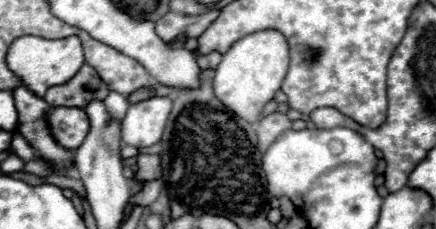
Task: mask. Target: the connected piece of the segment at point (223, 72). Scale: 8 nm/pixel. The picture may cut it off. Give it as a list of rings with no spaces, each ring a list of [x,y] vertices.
[[[258,30],[236,40],[228,52],[222,54],[222,62],[214,74],[214,96],[236,116],[258,122],[264,104],[268,104],[280,90],[282,80],[288,72],[288,44],[278,30]]]

